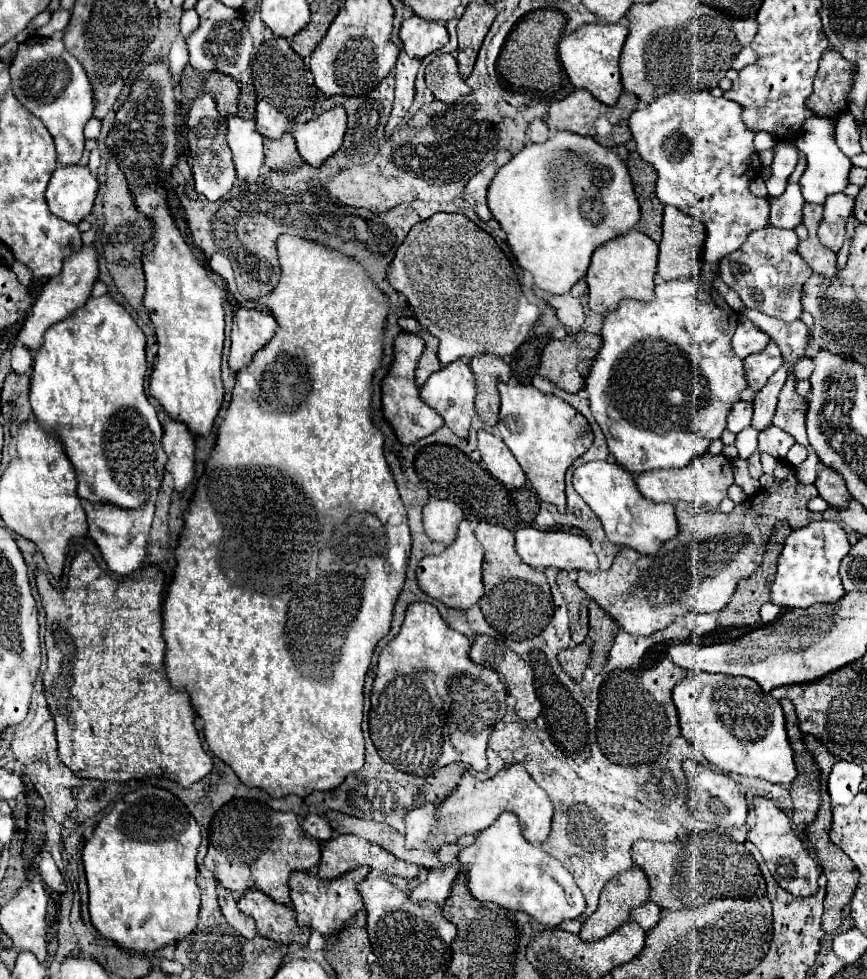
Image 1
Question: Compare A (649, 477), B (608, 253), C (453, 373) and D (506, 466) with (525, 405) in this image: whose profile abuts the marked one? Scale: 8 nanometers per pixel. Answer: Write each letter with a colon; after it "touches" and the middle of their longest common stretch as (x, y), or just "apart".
A: apart
B: apart
C: apart
D: touches (513, 456)

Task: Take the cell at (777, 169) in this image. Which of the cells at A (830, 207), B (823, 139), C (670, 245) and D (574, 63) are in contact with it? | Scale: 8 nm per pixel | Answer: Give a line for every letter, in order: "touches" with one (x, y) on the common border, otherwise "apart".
A: apart
B: touches (796, 147)
C: apart
D: apart

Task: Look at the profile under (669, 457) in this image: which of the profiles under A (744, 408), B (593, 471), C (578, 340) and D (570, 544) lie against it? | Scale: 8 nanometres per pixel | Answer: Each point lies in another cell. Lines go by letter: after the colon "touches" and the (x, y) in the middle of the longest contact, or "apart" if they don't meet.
A: touches (730, 412)
B: touches (625, 469)
C: touches (593, 361)
D: apart

